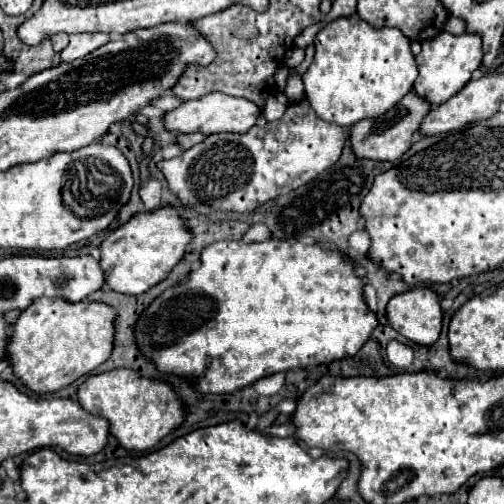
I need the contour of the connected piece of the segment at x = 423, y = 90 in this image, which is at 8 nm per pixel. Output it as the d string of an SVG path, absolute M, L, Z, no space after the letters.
M443 31L437 35L437 39L431 39L429 43L421 43L423 51L415 57L419 65L419 77L413 85L413 91L417 91L421 97L425 97L431 105L445 103L453 95L457 95L467 81L471 81L471 75L475 69L481 67L483 59L483 45L481 35L465 33L465 35L451 35Z

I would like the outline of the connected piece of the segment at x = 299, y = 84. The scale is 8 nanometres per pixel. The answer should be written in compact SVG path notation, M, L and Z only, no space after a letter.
M291 73L291 75L289 75L289 79L287 79L285 95L289 97L289 101L291 101L291 103L297 103L297 101L301 99L301 95L303 95L303 81L301 81L295 73Z

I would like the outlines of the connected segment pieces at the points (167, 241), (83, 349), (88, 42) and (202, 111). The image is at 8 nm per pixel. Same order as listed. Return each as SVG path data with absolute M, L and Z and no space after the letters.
M173 205L159 207L149 213L133 215L125 225L115 229L101 243L101 267L105 271L107 287L127 295L141 295L167 279L173 267L185 257L193 233L185 219Z
M45 297L29 305L15 321L7 345L7 359L15 375L35 393L59 391L105 363L113 351L117 311L101 301L71 303L63 297Z
M79 33L79 35L71 35L69 39L71 39L69 45L59 55L61 61L75 61L89 55L93 49L99 49L101 45L109 43L111 35L109 33Z
M213 93L197 101L185 101L181 107L165 113L165 127L177 133L245 133L255 125L255 119L261 115L261 107L249 99L229 97L225 93Z

